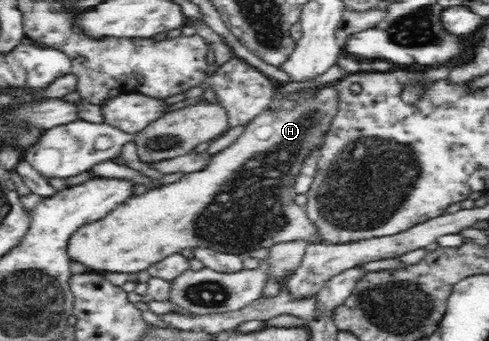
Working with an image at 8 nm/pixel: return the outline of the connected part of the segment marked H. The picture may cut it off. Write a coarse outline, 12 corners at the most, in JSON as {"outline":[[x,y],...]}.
{"outline":[[339,93],[266,108],[203,170],[82,226],[68,254],[140,272],[188,248],[318,241],[294,202]]}

